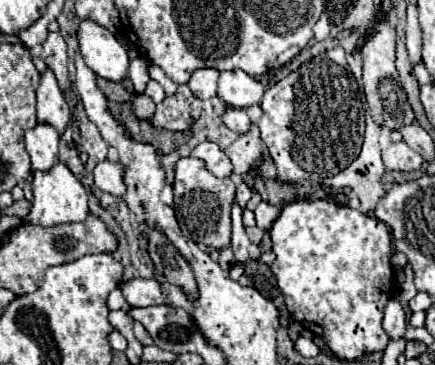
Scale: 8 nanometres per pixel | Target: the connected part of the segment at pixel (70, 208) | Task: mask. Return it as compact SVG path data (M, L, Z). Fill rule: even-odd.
M54 163L50 171L32 171L32 211L24 221L40 223L42 227L54 227L62 223L84 221L88 215L88 197L80 179L68 169L66 163Z

